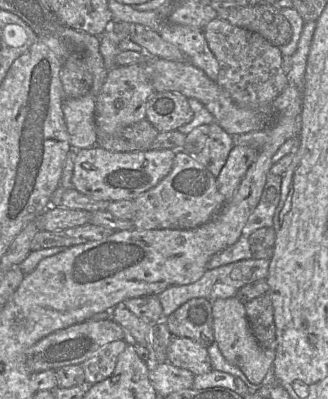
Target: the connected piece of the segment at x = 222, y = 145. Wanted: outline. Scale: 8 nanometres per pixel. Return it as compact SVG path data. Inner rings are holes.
M214 120L209 125L209 136L204 148L193 157L217 178L233 147L233 136Z

